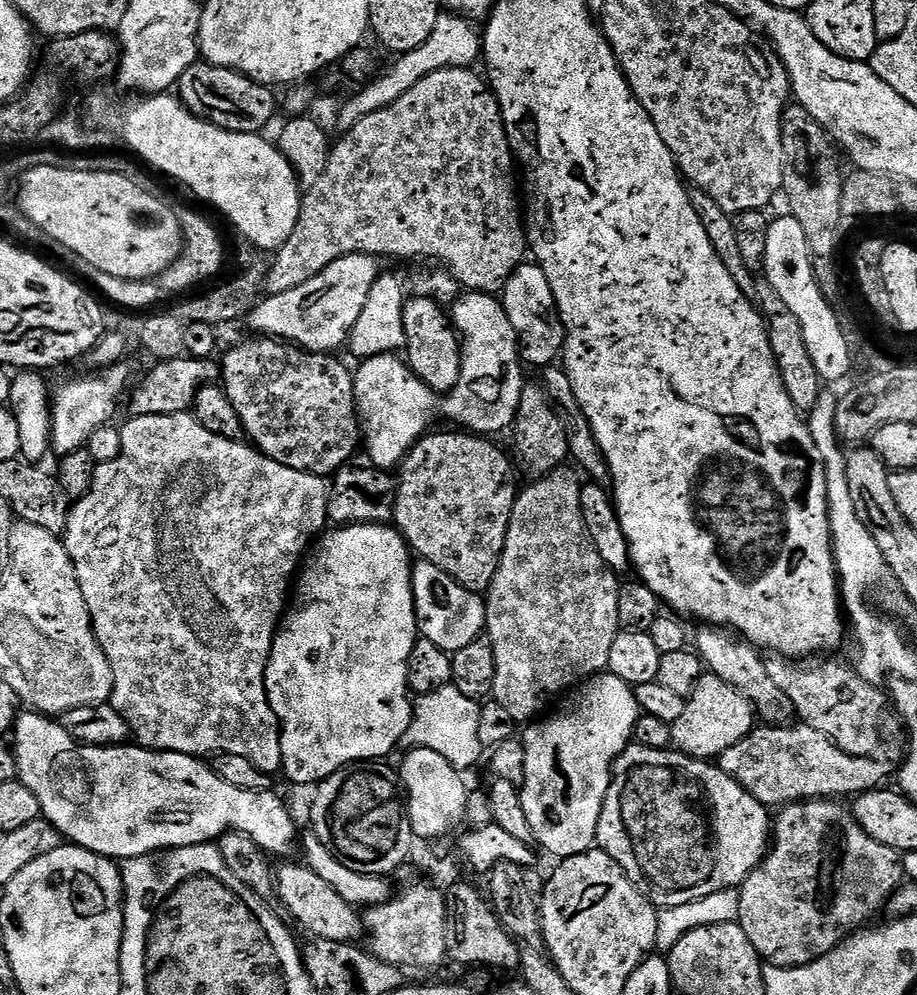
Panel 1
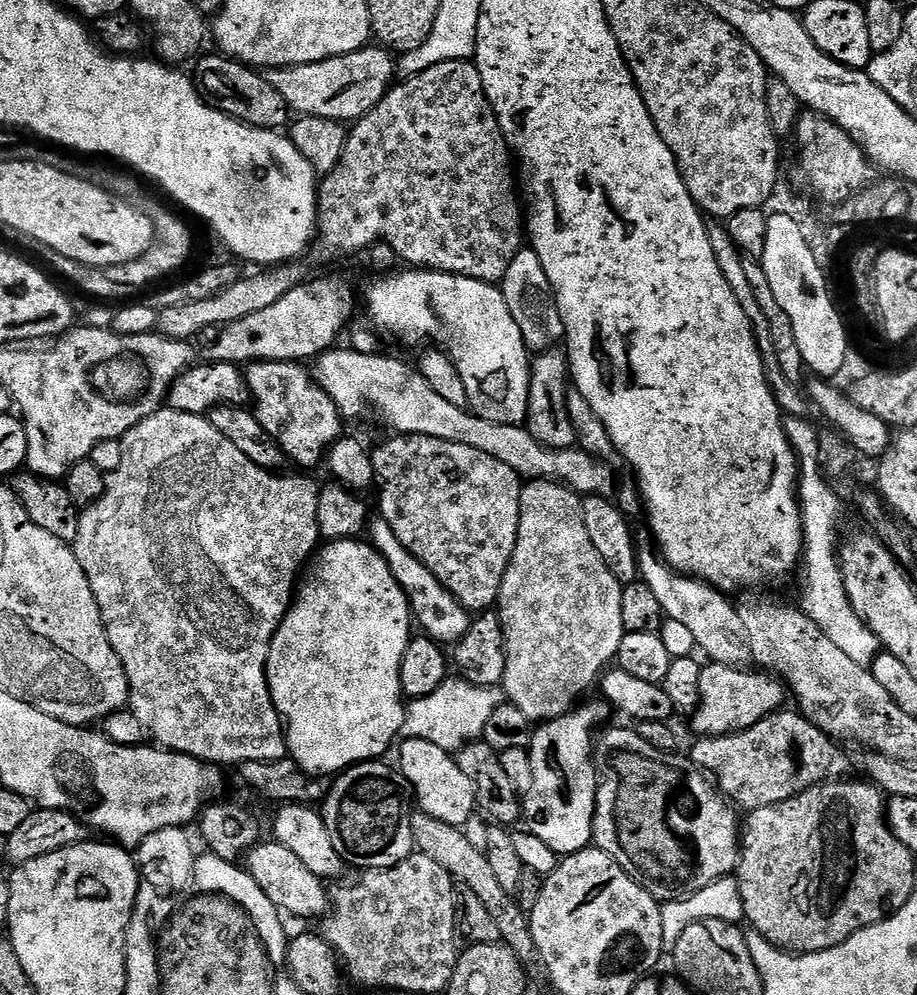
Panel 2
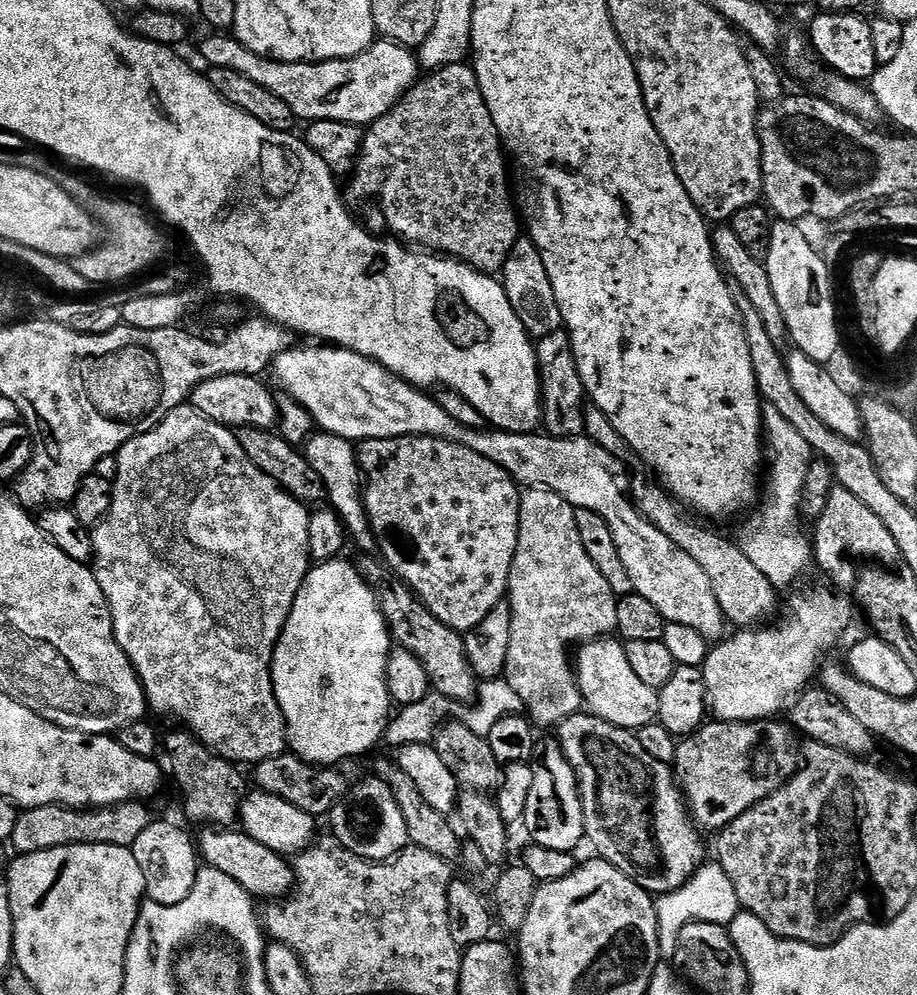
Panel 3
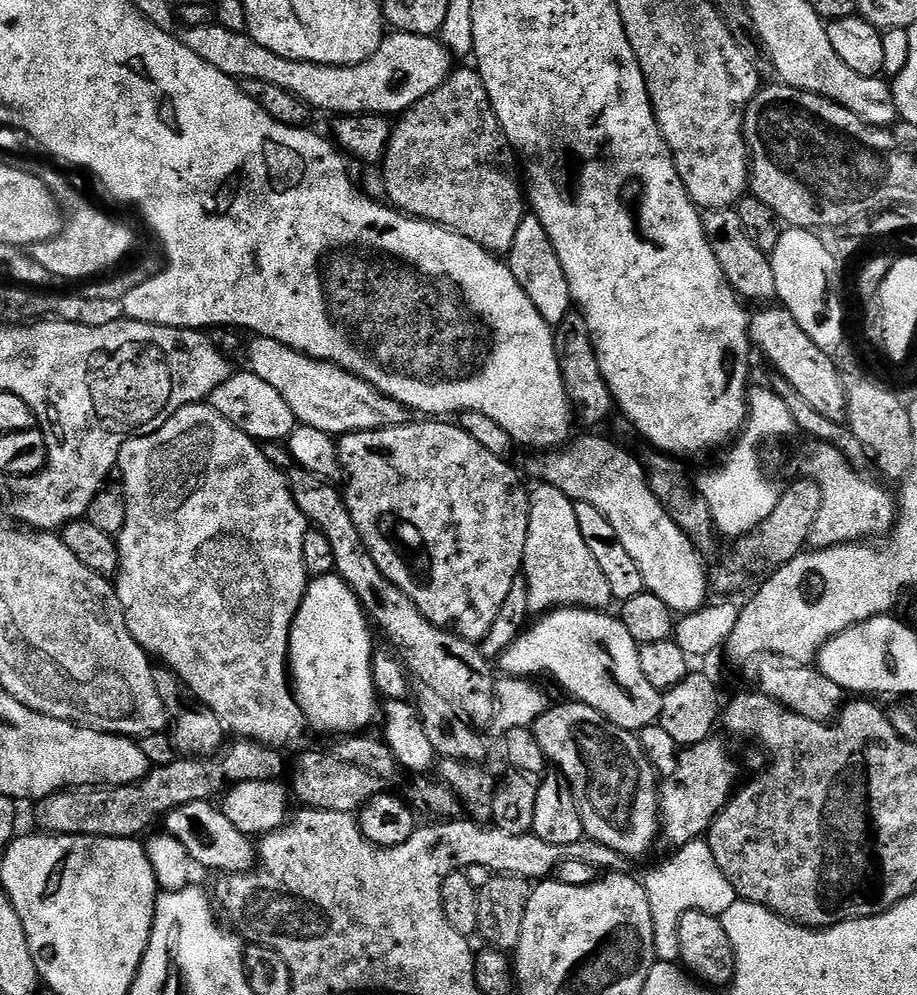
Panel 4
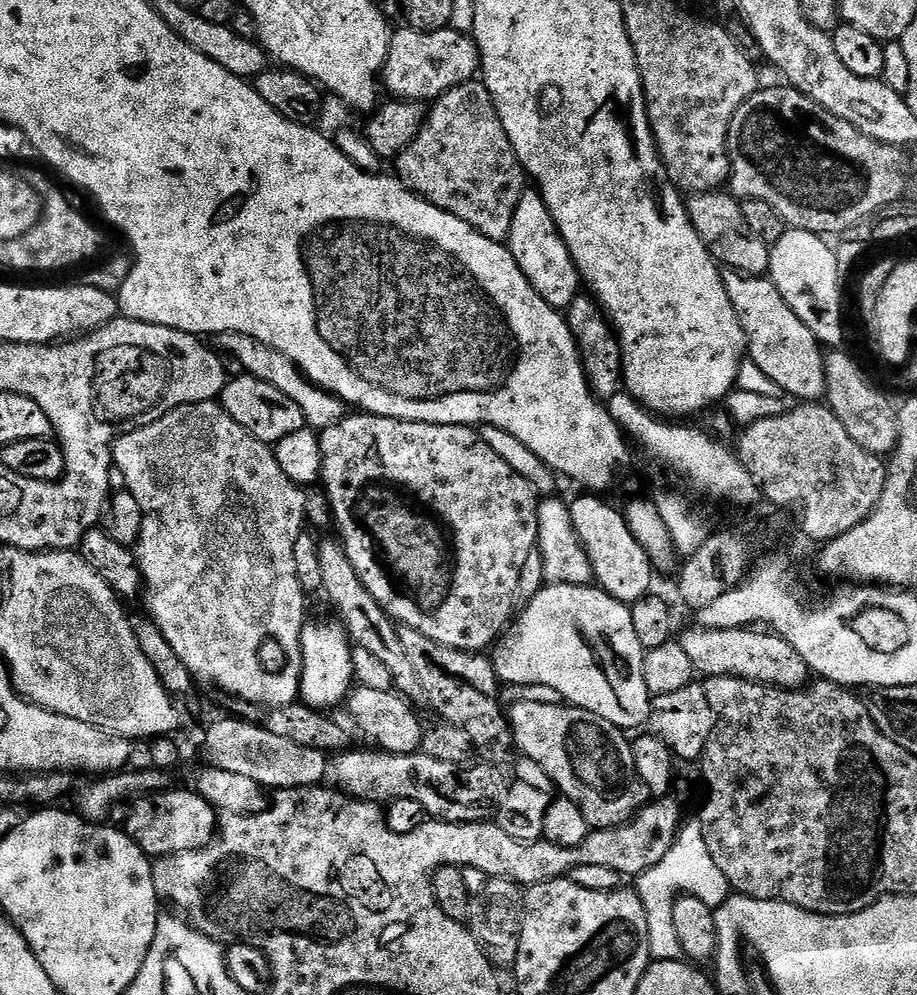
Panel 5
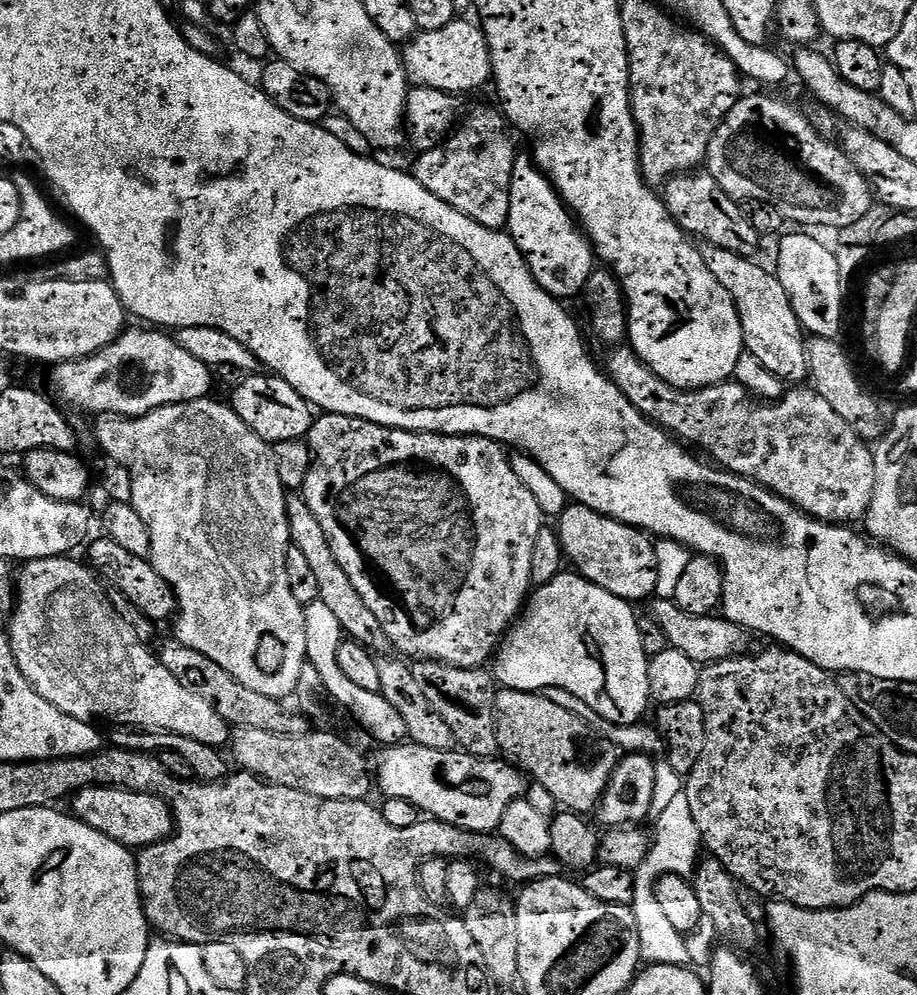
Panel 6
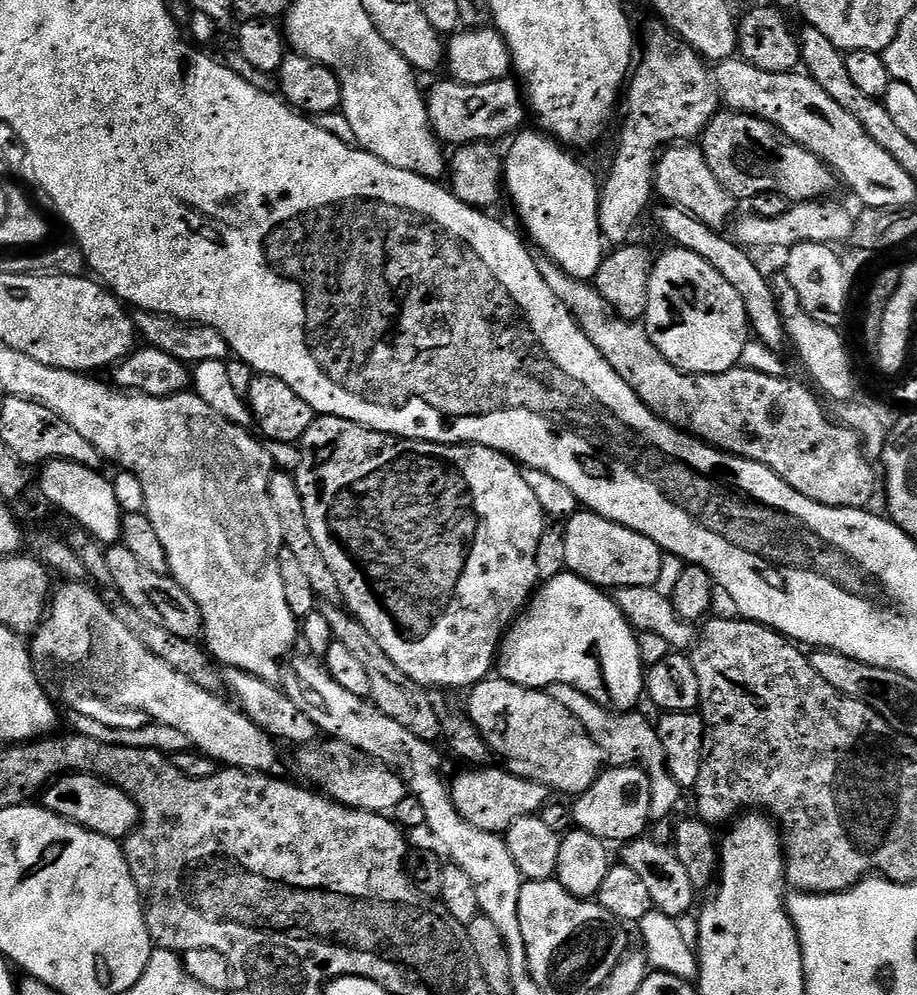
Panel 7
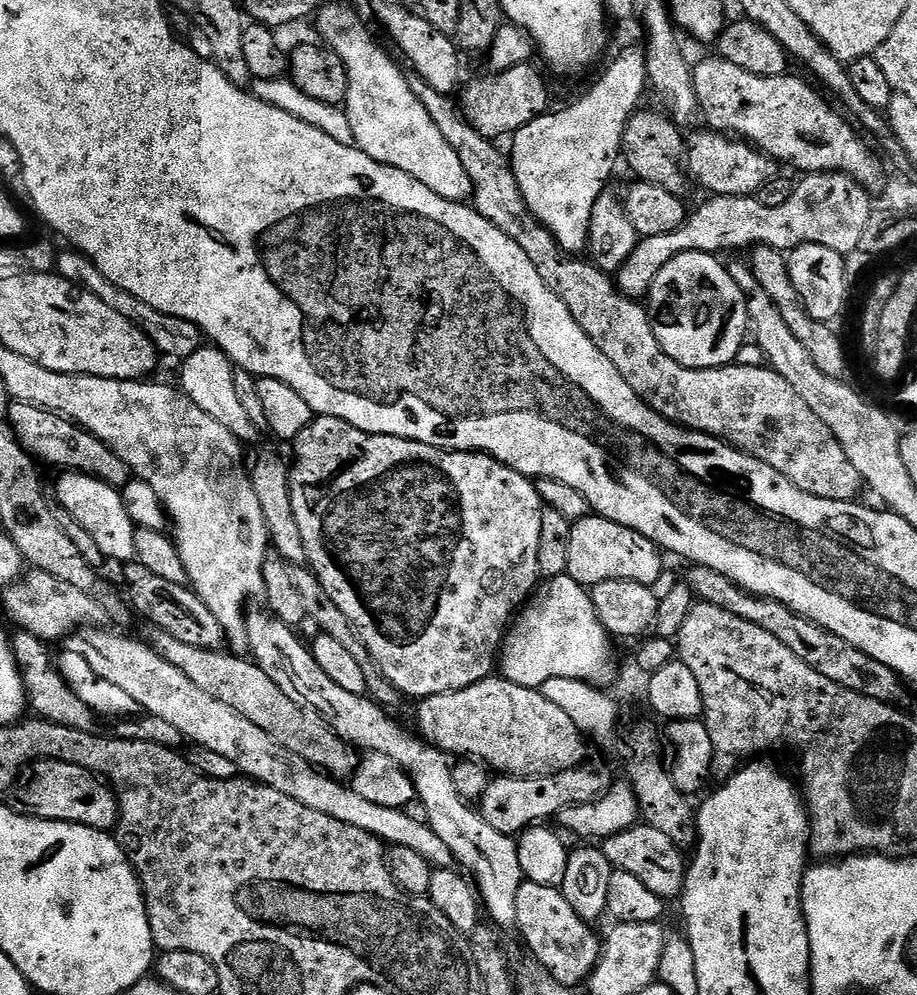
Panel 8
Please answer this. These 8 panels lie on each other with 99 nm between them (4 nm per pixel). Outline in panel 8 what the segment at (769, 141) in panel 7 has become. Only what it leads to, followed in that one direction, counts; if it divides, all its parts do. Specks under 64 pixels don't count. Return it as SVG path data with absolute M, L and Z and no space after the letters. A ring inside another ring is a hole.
M693 131L686 140L686 172L713 196L751 196L767 180L777 179L777 161L765 156L758 148L740 138L733 138L723 132Z

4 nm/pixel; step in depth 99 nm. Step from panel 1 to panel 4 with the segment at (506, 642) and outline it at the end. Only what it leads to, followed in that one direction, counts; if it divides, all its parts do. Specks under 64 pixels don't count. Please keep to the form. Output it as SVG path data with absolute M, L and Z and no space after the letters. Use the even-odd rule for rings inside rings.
M540 484L531 489L528 505L530 530L526 530L522 579L528 591L529 613L548 614L557 608L607 609L607 604L613 603L610 582L606 582L602 566L598 566L586 538L582 538L582 530L578 530L573 500L554 486Z

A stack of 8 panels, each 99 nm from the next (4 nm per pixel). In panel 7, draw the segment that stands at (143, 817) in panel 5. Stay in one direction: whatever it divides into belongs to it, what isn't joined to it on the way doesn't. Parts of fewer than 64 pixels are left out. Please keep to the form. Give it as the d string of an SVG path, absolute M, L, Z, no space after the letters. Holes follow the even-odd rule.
M73 772L53 780L42 793L42 804L54 814L117 842L125 840L140 822L140 807L130 794L109 780L99 780L85 772Z

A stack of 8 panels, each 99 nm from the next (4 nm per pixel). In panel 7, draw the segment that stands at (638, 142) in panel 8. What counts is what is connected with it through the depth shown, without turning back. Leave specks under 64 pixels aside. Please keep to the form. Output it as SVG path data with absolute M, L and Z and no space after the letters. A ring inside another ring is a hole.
M696 142L673 144L659 153L654 164L654 192L657 197L661 196L659 199L663 203L678 206L694 218L698 218L698 222L717 230L723 229L723 224L727 225L738 212L736 209L737 197L730 195L722 186L722 182L718 182L718 178L714 178L714 170L710 170L710 166L704 161L704 149Z

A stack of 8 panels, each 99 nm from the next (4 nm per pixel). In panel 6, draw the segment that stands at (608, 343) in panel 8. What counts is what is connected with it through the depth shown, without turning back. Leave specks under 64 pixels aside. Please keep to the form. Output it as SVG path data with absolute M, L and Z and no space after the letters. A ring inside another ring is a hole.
M616 346L611 352L612 357L606 367L608 379L618 386L618 390L622 390L630 406L634 406L647 420L663 428L677 441L693 449L701 448L696 450L705 457L713 456L708 458L719 467L777 492L782 499L802 509L813 520L852 526L857 523L855 520L863 521L867 517L876 485L876 452L868 449L871 448L869 441L863 440L848 425L846 418L840 417L830 407L830 402L826 402L826 398L822 398L811 387L793 387L776 405L755 404L748 397L747 390L736 384L735 379L705 388L675 388L662 382L654 370L644 365L631 346Z

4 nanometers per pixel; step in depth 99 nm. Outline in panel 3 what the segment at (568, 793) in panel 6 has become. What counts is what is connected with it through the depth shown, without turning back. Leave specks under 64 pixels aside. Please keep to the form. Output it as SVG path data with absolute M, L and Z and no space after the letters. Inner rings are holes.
M581 710L558 726L560 749L566 754L580 784L584 804L584 830L587 843L596 847L595 855L609 860L647 892L673 892L690 879L705 863L701 829L694 823L672 764L658 762L638 742L636 732L614 726L601 716Z

